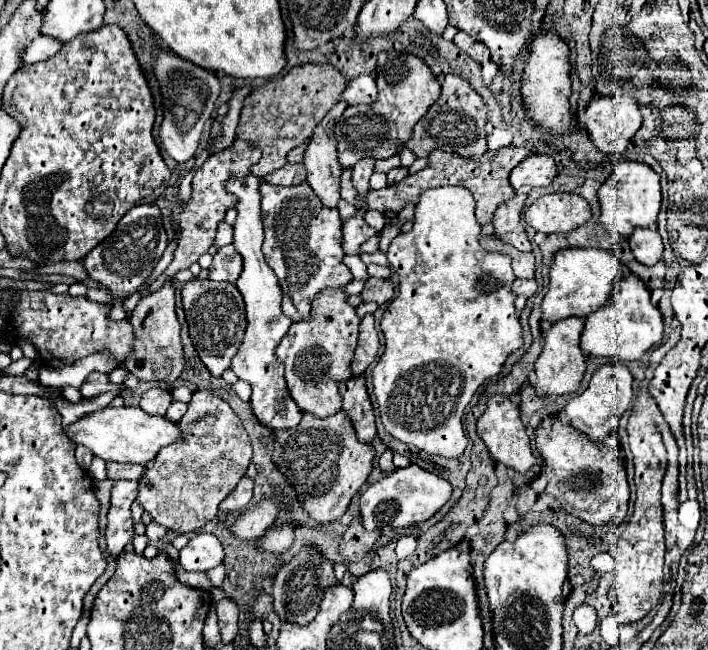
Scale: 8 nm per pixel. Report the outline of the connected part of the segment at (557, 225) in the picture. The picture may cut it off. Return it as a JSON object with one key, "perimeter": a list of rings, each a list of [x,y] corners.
{"perimeter":[[[548,193],[524,211],[524,221],[536,231],[550,235],[572,231],[584,225],[590,215],[590,205],[584,197],[574,193]]]}

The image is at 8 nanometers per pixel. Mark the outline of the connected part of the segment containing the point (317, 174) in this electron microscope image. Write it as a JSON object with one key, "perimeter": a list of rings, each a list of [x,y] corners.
{"perimeter":[[[336,103],[328,115],[314,127],[312,137],[308,139],[308,147],[304,151],[304,169],[306,181],[312,185],[314,193],[322,199],[326,207],[336,207],[340,199],[340,163],[336,159],[336,137],[334,125],[338,117],[344,113],[348,103]]]}

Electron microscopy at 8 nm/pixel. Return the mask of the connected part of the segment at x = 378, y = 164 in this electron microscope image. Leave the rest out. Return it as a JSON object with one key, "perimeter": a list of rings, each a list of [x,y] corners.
{"perimeter":[[[394,155],[388,159],[376,160],[374,163],[374,172],[388,173],[392,168],[400,166],[399,156]]]}

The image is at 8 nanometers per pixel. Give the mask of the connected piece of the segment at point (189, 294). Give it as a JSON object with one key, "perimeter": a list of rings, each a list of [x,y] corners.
{"perimeter":[[[192,279],[182,287],[182,301],[194,347],[202,363],[210,369],[210,373],[214,377],[220,377],[230,367],[230,359],[236,355],[244,339],[246,319],[244,319],[244,301],[240,291],[232,283]]]}

